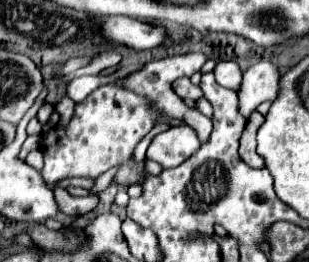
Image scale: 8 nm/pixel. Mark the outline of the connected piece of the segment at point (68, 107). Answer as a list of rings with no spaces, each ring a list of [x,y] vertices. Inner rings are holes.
[[[67,95],[55,105],[55,109],[61,113],[61,121],[59,121],[59,125],[63,125],[63,123],[69,121],[69,117],[71,117],[71,113],[73,113],[73,107],[75,107],[75,101],[69,99]]]

